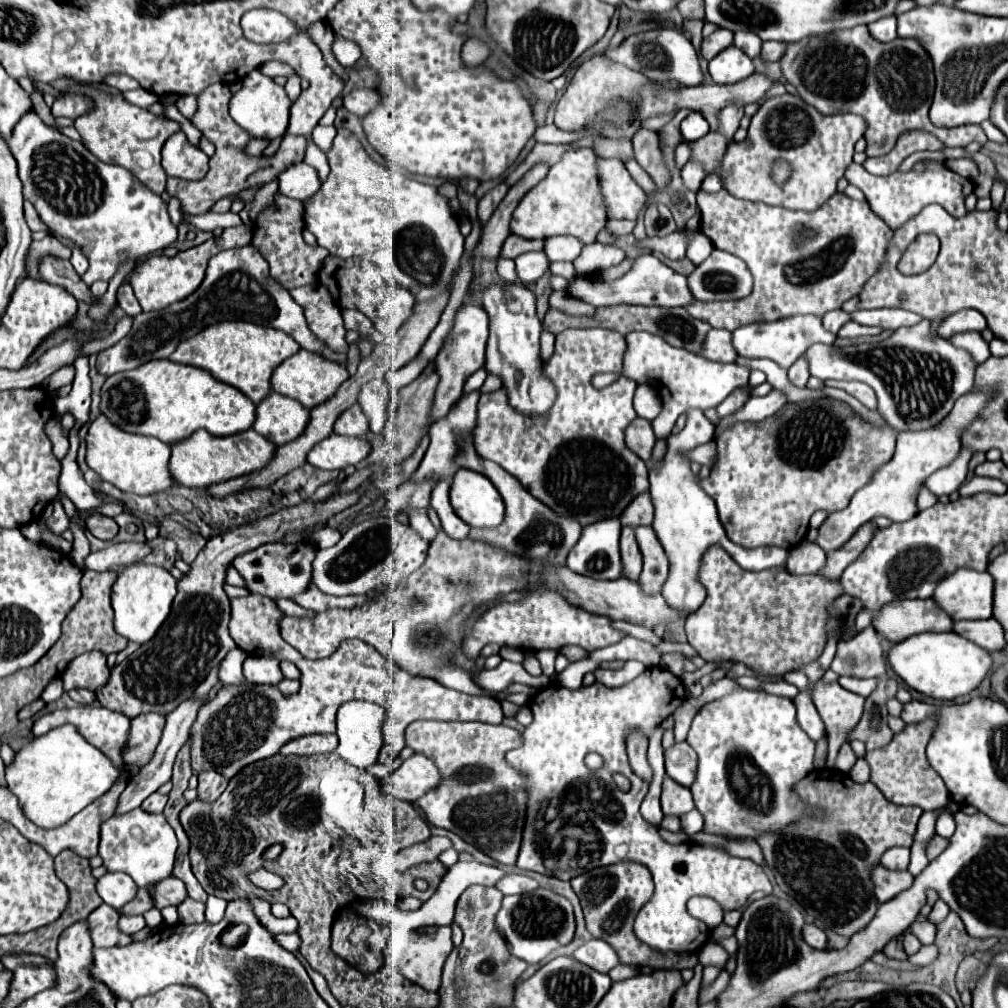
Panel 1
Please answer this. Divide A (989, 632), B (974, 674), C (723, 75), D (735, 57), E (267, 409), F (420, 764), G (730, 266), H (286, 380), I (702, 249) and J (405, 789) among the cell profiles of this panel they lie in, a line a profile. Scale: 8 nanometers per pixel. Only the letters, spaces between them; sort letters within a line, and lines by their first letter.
A
B
C D
E
F J
G
H
I

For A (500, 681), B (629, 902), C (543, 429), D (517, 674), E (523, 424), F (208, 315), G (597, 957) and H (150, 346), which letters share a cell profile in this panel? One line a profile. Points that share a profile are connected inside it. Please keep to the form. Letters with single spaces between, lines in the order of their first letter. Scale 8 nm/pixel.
A D
B
C E
F H
G

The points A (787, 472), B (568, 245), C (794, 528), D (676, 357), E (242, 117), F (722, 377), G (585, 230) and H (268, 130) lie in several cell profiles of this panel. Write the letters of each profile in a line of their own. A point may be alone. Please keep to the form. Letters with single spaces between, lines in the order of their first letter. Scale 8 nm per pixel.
A C
B
D F
E H
G

